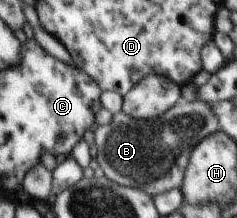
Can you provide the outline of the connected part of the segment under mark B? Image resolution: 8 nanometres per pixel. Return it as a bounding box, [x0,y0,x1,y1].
[93,100,220,196]

